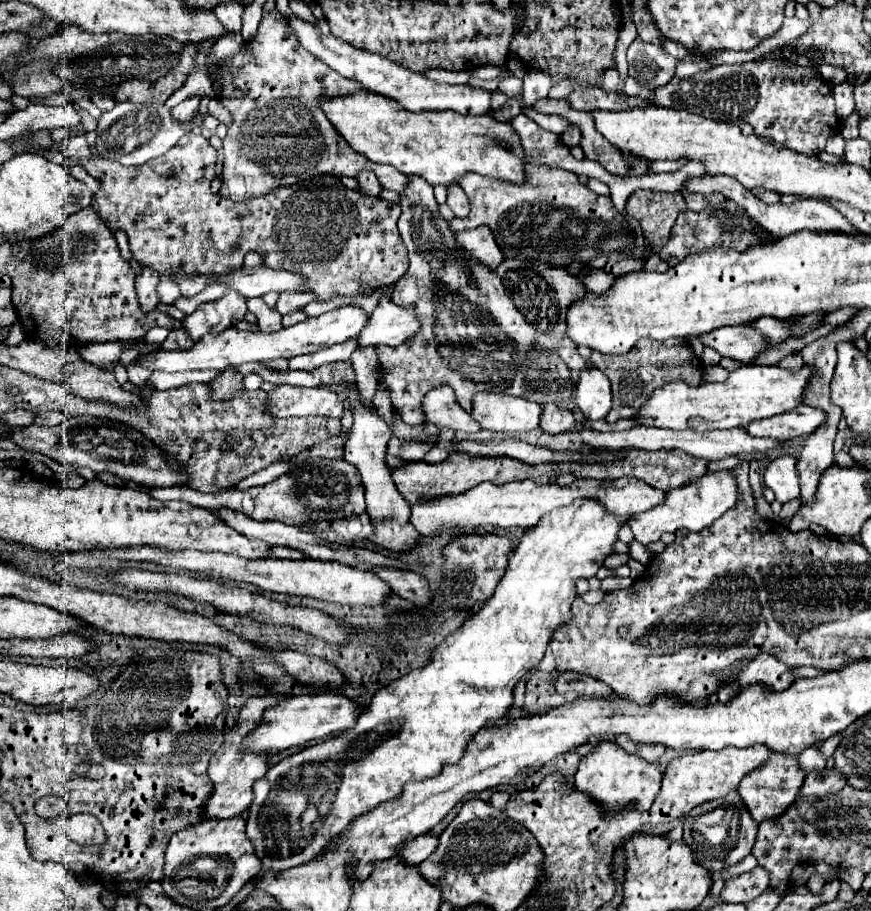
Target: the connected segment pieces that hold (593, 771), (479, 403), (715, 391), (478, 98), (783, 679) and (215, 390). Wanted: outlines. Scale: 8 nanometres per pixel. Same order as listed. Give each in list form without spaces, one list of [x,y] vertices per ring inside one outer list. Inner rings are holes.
[[[604,741],[602,745],[596,745],[596,749],[580,761],[580,767],[574,775],[574,789],[580,793],[586,793],[602,811],[604,817],[614,817],[630,807],[638,813],[646,813],[662,783],[662,773],[656,763],[648,763],[640,757],[624,753],[614,741]]]
[[[478,395],[472,401],[472,417],[482,429],[522,433],[538,429],[542,405],[512,395]]]
[[[742,365],[730,373],[722,383],[702,383],[690,387],[684,381],[666,383],[656,389],[652,397],[640,409],[640,423],[662,429],[692,429],[692,431],[712,431],[712,429],[732,429],[746,427],[752,421],[766,419],[778,413],[792,411],[804,401],[804,393],[810,383],[810,375],[816,369],[802,365],[800,369],[784,369],[780,365]]]
[[[292,17],[290,19],[290,27],[294,29],[298,41],[316,57],[320,57],[322,61],[326,61],[326,65],[330,65],[334,71],[338,71],[342,77],[346,79],[354,79],[358,81],[362,87],[374,91],[374,93],[382,93],[386,97],[394,97],[396,101],[400,101],[400,105],[404,105],[410,111],[454,111],[460,115],[486,115],[490,113],[490,105],[492,105],[492,93],[484,91],[484,89],[474,89],[470,85],[448,85],[448,83],[436,83],[424,75],[416,75],[412,73],[408,67],[390,61],[386,57],[380,57],[378,53],[370,53],[370,51],[362,51],[362,49],[354,49],[352,45],[346,45],[346,41],[332,37],[332,35],[322,35],[314,25]]]
[[[762,653],[754,661],[746,663],[738,673],[738,677],[734,679],[740,683],[740,687],[762,683],[766,687],[772,687],[774,691],[780,691],[786,689],[796,677],[792,673],[792,667],[784,665],[782,661],[778,661],[768,653]]]
[[[226,367],[210,383],[210,393],[214,401],[224,401],[240,395],[244,391],[244,375],[236,367]]]

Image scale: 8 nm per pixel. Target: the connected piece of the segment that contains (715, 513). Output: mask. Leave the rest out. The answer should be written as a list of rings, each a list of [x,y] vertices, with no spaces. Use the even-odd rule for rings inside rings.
[[[732,469],[716,471],[716,473],[706,473],[698,481],[672,489],[666,495],[666,501],[662,505],[656,505],[644,513],[636,513],[634,517],[628,517],[628,525],[634,533],[634,537],[648,545],[650,541],[658,541],[664,531],[676,531],[676,529],[690,529],[690,531],[700,531],[702,527],[710,525],[718,517],[722,517],[726,511],[734,509],[738,505],[738,483],[736,475]]]

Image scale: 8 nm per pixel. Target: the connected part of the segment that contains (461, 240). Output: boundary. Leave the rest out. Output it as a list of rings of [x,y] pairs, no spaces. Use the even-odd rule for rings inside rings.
[[[480,225],[476,229],[466,229],[466,231],[456,231],[454,233],[456,245],[460,245],[462,253],[466,259],[474,259],[478,263],[484,263],[490,271],[494,271],[502,263],[502,251],[494,243],[494,237],[486,225]]]

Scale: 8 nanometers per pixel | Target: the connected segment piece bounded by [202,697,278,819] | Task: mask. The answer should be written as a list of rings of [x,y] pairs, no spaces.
[[[254,697],[254,699],[250,699],[244,705],[244,709],[240,711],[236,727],[230,729],[224,735],[222,747],[212,755],[210,765],[208,765],[208,777],[212,779],[212,793],[210,793],[210,799],[202,807],[202,819],[228,819],[228,817],[236,817],[236,815],[242,815],[252,805],[252,799],[254,799],[252,785],[254,785],[254,781],[258,777],[266,775],[266,771],[268,771],[268,767],[266,767],[268,757],[250,757],[250,753],[248,755],[240,755],[238,749],[240,749],[242,737],[250,729],[254,729],[254,725],[258,725],[258,717],[262,715],[262,709],[266,709],[270,705],[276,705],[276,703],[278,703],[276,697]]]

